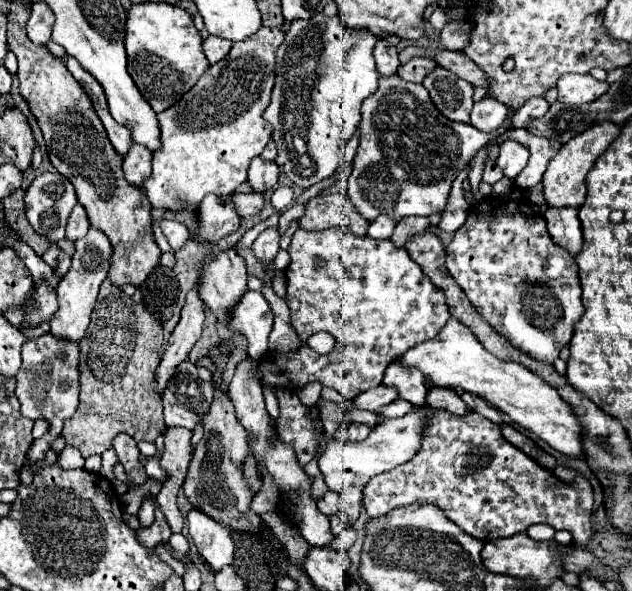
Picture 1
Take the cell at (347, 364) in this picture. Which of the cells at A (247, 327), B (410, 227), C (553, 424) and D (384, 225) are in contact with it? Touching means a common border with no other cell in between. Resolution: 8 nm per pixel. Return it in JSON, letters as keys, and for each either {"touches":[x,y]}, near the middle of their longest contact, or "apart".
{"A":{"touches":[262,355]},"B":{"touches":[395,243]},"C":{"touches":[424,341]},"D":{"touches":[377,238]}}

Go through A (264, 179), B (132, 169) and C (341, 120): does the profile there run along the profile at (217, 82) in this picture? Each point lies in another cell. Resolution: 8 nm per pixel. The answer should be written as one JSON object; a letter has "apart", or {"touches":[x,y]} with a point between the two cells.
{"A":{"touches":[249,165]},"B":{"touches":[151,170]},"C":{"touches":[272,88]}}

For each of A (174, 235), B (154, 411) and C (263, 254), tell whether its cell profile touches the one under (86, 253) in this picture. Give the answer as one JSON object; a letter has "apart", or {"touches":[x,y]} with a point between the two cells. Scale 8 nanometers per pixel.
{"A":"apart","B":{"touches":[93,309]},"C":"apart"}

